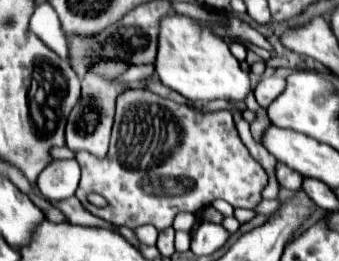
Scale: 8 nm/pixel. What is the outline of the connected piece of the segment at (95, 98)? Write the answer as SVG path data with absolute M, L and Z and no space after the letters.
M92 70L86 72L82 78L82 94L80 102L72 108L66 124L66 146L74 152L86 150L92 152L94 156L106 156L108 152L108 142L110 142L110 132L114 124L114 112L116 112L116 98L126 92L128 86L104 76L94 74Z

